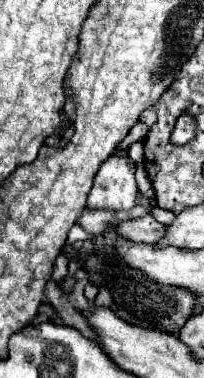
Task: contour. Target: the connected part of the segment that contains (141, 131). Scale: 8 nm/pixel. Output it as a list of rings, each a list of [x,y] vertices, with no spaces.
[[[135,124],[135,126],[129,130],[129,134],[123,138],[123,142],[119,144],[119,148],[129,148],[129,144],[133,144],[133,142],[145,140],[147,134],[149,134],[149,126],[145,126],[145,124]]]

